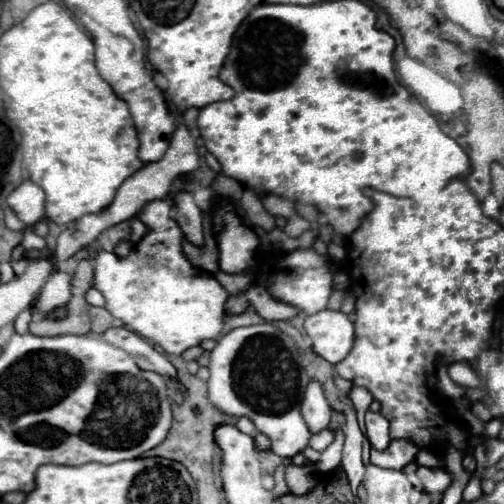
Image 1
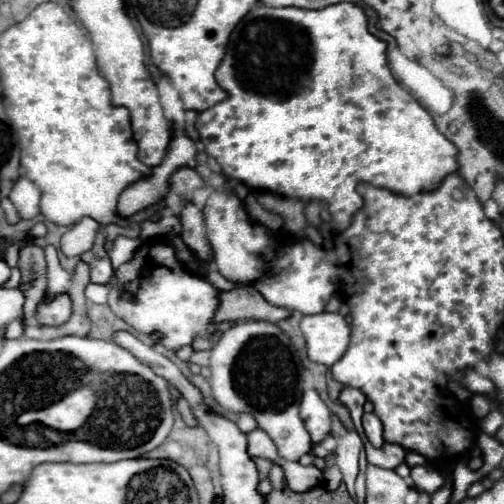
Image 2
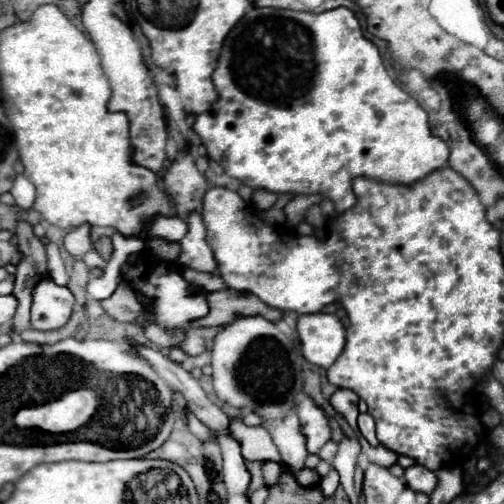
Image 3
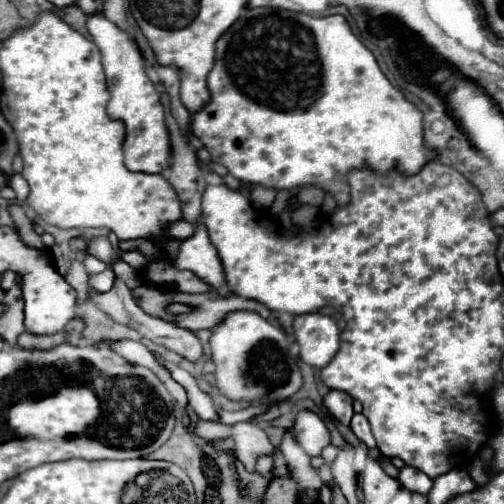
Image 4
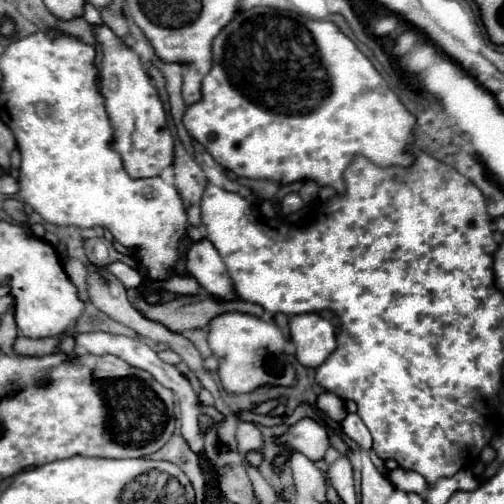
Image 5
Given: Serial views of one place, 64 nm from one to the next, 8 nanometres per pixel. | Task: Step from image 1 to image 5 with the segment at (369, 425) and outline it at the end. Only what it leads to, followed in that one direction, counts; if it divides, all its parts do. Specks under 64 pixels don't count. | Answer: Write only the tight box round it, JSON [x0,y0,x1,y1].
[340,414,372,450]

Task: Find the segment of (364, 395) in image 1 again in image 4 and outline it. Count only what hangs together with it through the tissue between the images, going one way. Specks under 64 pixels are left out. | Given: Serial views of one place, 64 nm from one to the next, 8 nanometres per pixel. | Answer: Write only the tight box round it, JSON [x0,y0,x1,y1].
[324,390,352,424]

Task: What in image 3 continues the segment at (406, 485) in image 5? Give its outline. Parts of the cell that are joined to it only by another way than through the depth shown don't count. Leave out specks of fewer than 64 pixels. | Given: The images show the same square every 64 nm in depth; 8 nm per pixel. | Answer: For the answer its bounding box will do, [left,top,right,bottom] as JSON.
[404,464,438,494]

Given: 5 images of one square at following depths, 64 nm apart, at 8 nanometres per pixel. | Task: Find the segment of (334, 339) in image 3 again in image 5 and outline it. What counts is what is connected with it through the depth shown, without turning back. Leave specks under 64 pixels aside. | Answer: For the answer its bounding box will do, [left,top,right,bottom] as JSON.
[290,314,336,368]

